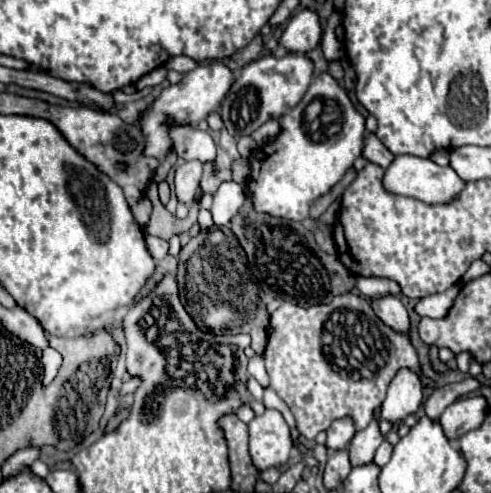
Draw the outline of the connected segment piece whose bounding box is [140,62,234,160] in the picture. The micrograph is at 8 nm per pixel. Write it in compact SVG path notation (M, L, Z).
M212 62L212 64L198 64L198 68L182 76L182 82L170 84L166 90L162 90L160 98L144 112L144 118L140 122L148 138L144 154L164 160L172 148L168 134L170 124L198 124L202 118L206 118L212 110L220 106L232 82L234 82L234 72L224 62Z

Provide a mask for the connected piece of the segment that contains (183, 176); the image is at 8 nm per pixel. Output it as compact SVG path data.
M190 160L190 162L184 162L182 166L178 166L176 170L176 194L178 194L178 200L184 202L184 204L192 204L194 198L196 198L196 192L200 188L200 176L202 176L202 162L198 160Z

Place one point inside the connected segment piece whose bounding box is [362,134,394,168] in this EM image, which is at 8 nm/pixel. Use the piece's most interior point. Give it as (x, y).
(375, 151)

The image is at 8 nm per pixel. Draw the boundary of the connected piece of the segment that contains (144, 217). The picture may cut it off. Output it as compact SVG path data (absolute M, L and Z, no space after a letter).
M142 198L136 206L132 206L132 214L136 218L136 222L140 226L144 226L150 218L150 212L152 212L152 204L150 204L150 198Z

